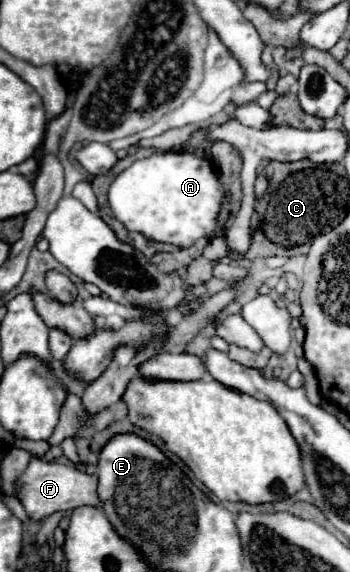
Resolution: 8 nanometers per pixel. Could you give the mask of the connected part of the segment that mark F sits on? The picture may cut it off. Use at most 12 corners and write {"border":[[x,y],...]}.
{"border":[[33,458],[17,480],[31,520],[99,506],[97,478]]}

